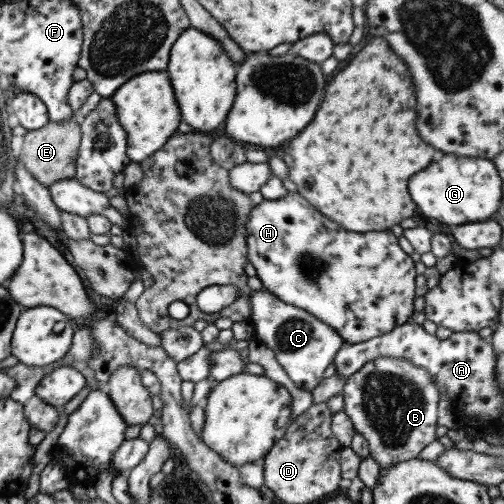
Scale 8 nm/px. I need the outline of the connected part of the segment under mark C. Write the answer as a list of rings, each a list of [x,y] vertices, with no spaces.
[[[263,288],[250,292],[249,320],[254,329],[254,338],[274,352],[277,364],[301,390],[311,392],[321,382],[324,370],[333,362],[333,357],[343,345],[343,340],[333,328],[297,306],[281,302]]]

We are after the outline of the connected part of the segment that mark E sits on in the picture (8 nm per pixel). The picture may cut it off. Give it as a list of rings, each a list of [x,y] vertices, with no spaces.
[[[73,116],[69,120],[56,123],[49,121],[41,128],[27,131],[23,136],[20,153],[17,157],[27,172],[39,184],[48,186],[56,180],[73,179],[75,174],[76,156],[80,143],[80,117]]]

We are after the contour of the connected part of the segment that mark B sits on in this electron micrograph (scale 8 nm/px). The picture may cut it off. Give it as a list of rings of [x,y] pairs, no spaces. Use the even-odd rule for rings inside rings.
[[[392,356],[374,358],[373,361],[369,361],[357,372],[345,379],[341,393],[342,411],[351,421],[354,433],[359,433],[365,439],[370,457],[380,468],[387,468],[401,461],[411,460],[427,444],[437,441],[435,428],[438,426],[436,414],[439,392],[425,369],[411,365],[404,358],[393,358]]]

